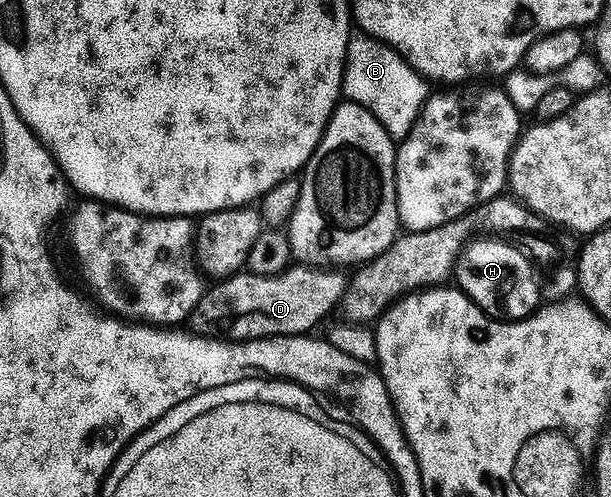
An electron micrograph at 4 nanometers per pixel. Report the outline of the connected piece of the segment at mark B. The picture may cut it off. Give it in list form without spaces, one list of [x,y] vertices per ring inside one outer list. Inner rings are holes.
[[[353,35],[349,38],[344,96],[359,107],[371,111],[371,115],[381,121],[382,127],[389,132],[394,142],[403,142],[409,138],[415,123],[425,110],[425,103],[431,96],[430,82],[414,71],[391,46],[368,35],[360,36]]]

